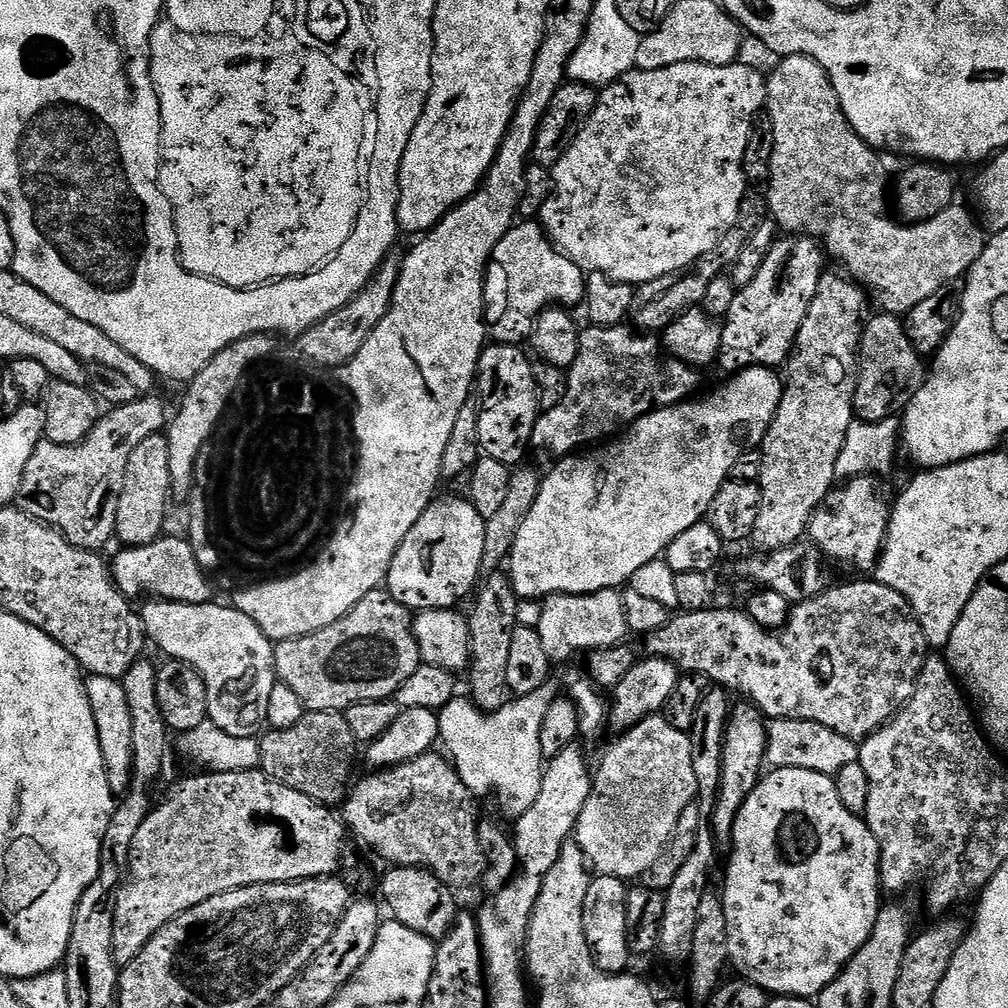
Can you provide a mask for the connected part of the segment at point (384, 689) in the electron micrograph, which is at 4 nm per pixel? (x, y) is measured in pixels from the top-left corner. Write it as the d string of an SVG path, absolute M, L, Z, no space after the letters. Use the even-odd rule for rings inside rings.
M386 590L366 594L338 622L320 628L293 640L282 640L275 645L273 661L276 663L276 679L290 686L298 698L302 698L309 712L343 712L358 702L386 700L395 697L396 691L418 670L422 663L418 642L412 633L413 613L402 605Z

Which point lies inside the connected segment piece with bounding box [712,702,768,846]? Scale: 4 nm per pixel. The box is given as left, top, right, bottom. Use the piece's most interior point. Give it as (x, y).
(746, 735)

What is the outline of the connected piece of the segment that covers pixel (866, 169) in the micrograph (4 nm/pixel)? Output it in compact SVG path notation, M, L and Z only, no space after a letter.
M785 56L777 64L780 65L773 70L772 76L770 72L766 80L768 86L766 114L774 126L774 158L770 158L770 174L766 181L766 187L768 187L768 208L772 211L773 217L771 216L771 219L777 229L784 234L810 236L819 240L826 249L827 255L831 259L833 256L845 268L841 269L867 293L871 303L875 307L877 304L880 307L877 309L884 314L907 314L914 306L918 306L918 302L930 298L930 294L934 294L940 288L955 285L957 283L956 279L959 281L961 278L967 277L968 271L974 266L974 262L978 262L986 243L986 232L981 227L977 217L971 211L968 213L966 209L960 208L961 206L953 206L942 210L942 214L924 220L920 224L897 222L895 219L892 221L890 217L883 216L880 213L880 203L884 200L884 184L880 181L880 160L876 157L879 156L877 149L870 147L862 138L858 138L856 131L848 125L848 119L838 102L838 94L834 90L832 80L828 77L827 70L812 56Z

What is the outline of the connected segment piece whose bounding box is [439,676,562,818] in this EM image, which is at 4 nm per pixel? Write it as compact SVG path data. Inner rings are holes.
M550 676L545 687L546 692L516 696L496 712L485 712L481 716L474 711L471 699L453 698L440 716L439 743L448 747L447 755L454 761L455 770L464 785L472 791L473 797L496 796L497 802L512 818L521 816L534 806L534 798L538 798L544 777L546 757L542 754L540 727L542 718L546 718L546 710L562 694L556 676Z

